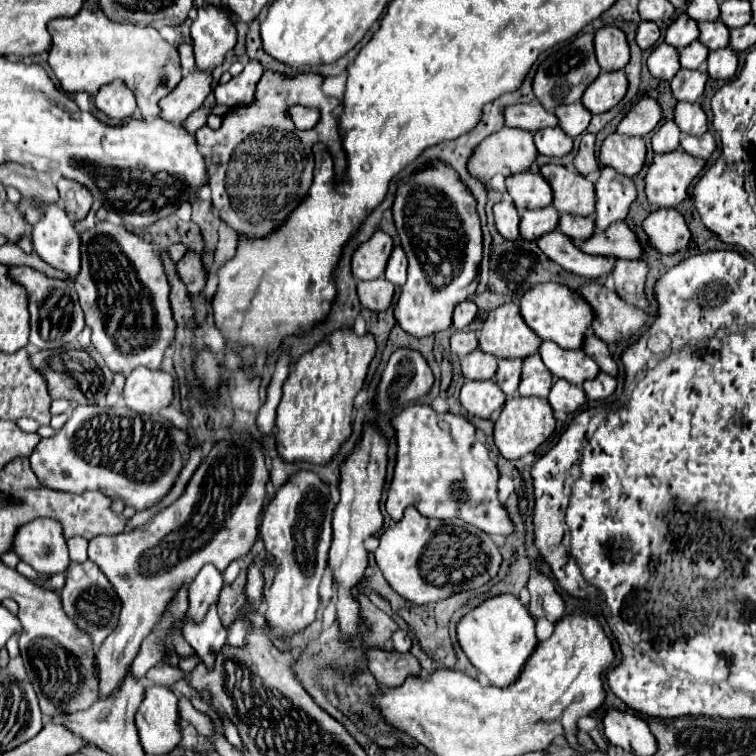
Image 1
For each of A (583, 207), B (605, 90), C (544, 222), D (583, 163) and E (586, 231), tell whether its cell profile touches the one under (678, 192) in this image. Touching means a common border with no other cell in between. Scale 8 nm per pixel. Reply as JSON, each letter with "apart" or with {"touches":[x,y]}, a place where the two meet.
{"A":"apart","B":"apart","C":"apart","D":"apart","E":"apart"}

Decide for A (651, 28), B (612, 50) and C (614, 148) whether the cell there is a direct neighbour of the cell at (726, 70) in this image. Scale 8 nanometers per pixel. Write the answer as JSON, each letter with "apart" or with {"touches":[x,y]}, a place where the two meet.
{"A":"apart","B":"apart","C":"apart"}

